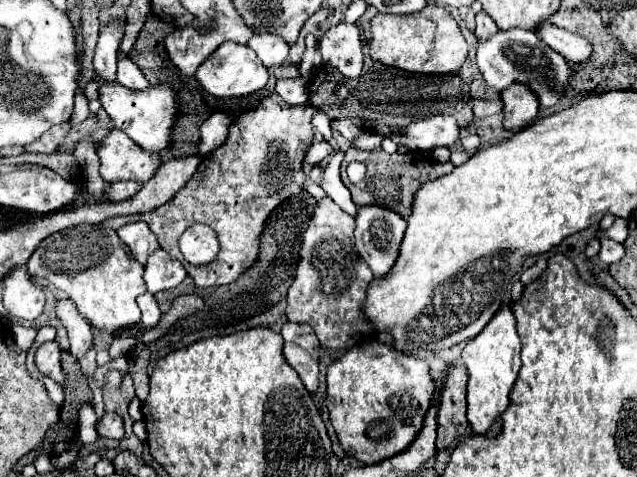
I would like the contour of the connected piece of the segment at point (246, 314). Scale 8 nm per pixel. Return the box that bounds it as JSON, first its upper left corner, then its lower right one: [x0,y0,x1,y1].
[127,192,315,402]

